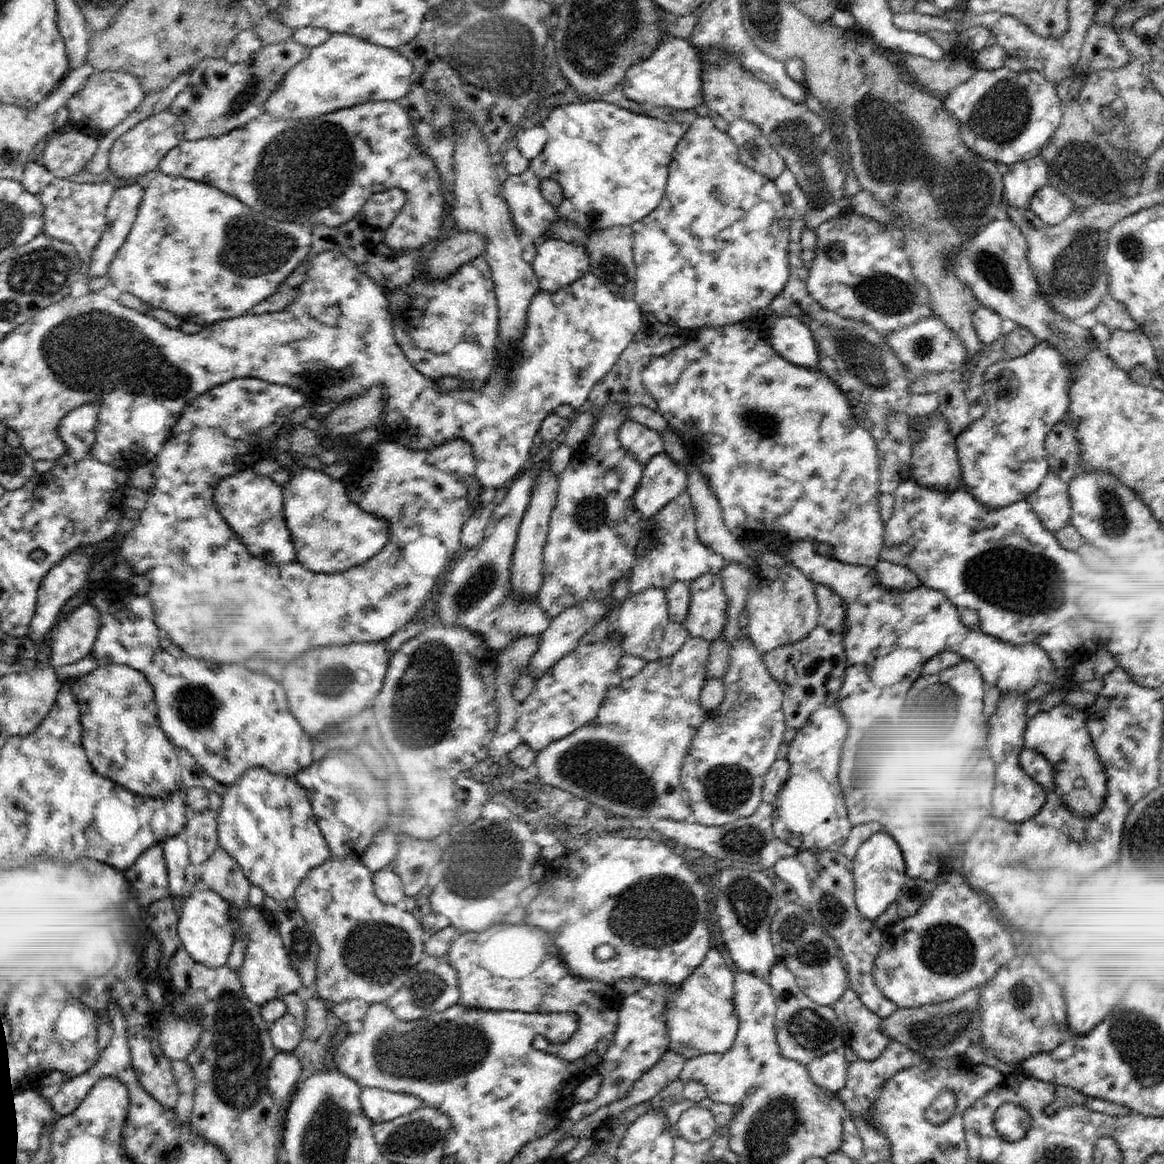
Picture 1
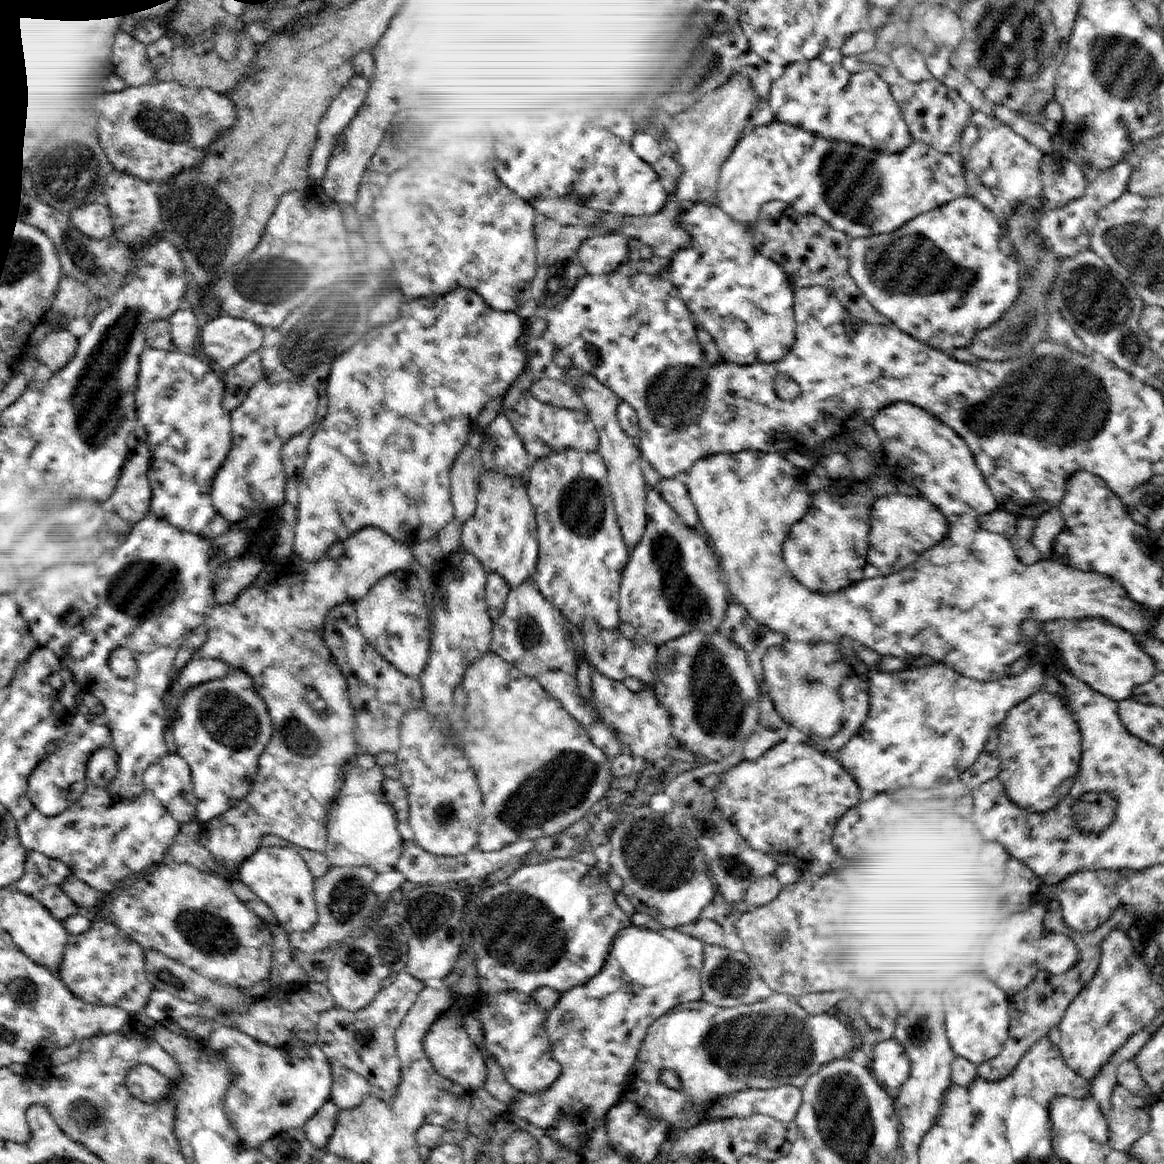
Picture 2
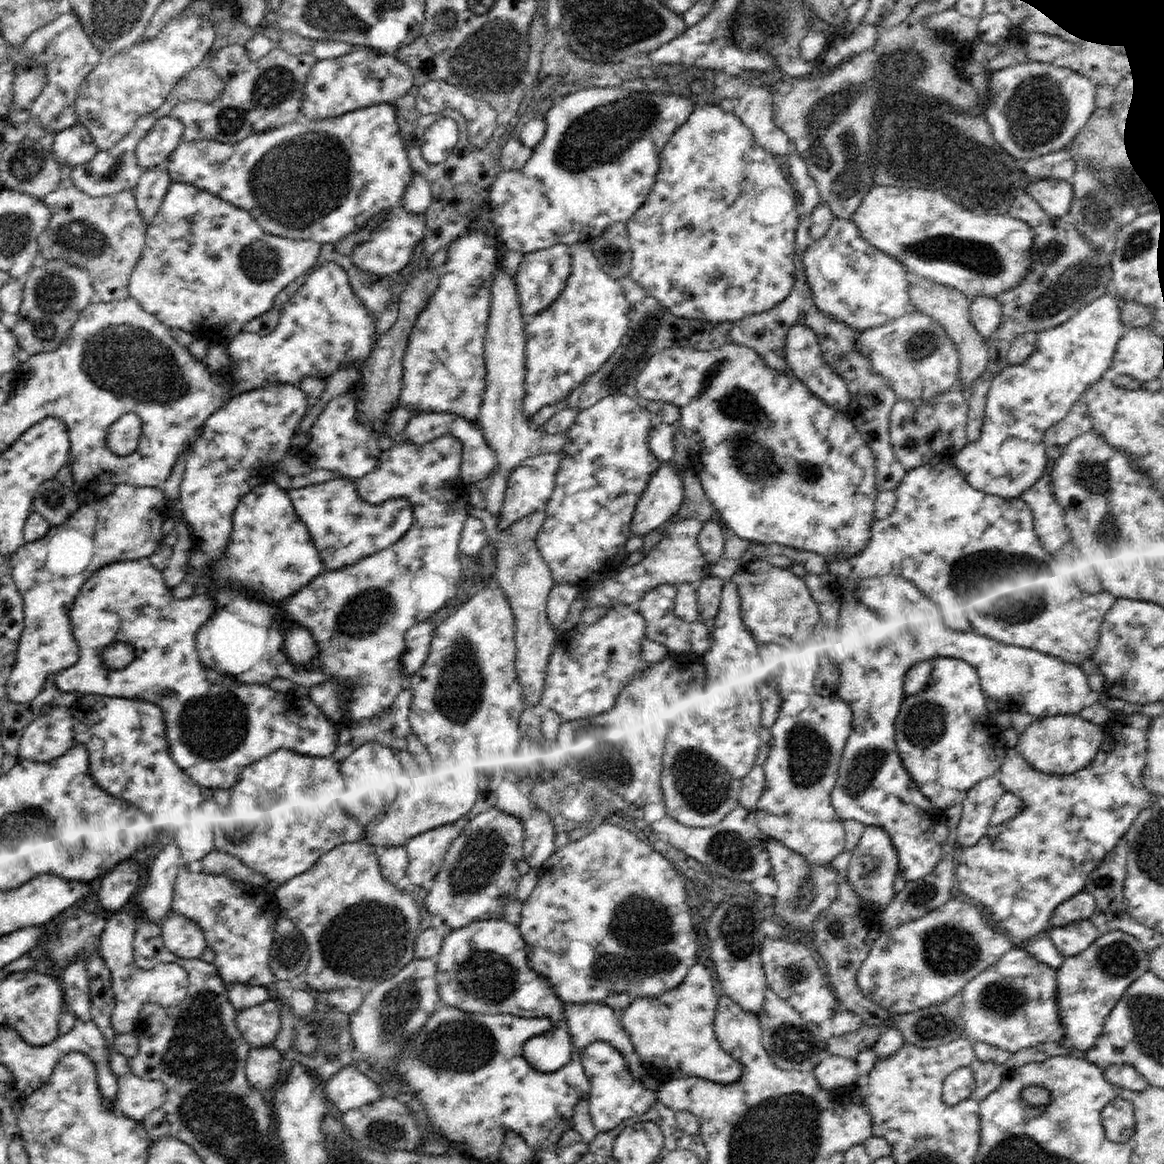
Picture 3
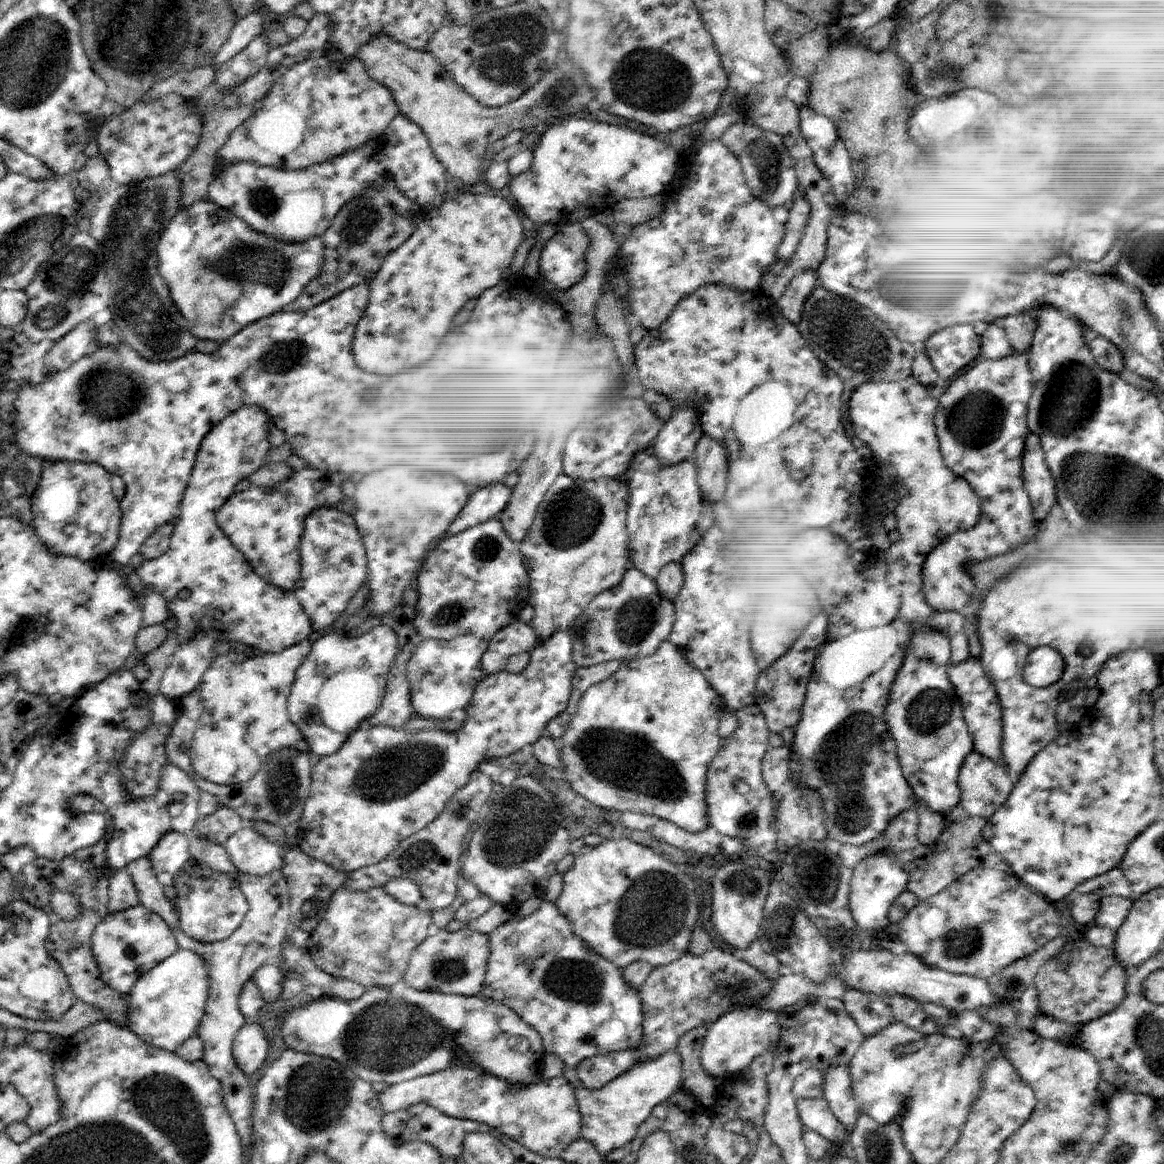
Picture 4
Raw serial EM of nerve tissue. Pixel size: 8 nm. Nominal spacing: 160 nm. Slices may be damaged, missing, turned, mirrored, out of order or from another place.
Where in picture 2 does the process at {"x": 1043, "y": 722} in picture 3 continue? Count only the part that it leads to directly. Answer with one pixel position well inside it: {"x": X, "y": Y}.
{"x": 57, "y": 783}

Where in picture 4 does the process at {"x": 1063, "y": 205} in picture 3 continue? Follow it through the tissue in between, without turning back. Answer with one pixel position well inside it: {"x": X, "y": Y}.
{"x": 1087, "y": 238}

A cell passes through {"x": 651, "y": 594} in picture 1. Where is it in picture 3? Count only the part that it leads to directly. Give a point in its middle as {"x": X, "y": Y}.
{"x": 656, "y": 605}

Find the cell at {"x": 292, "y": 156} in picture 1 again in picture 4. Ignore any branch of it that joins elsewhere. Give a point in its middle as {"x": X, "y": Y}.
{"x": 290, "y": 207}

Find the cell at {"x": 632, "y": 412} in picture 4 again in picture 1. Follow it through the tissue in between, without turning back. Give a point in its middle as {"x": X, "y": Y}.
{"x": 642, "y": 444}

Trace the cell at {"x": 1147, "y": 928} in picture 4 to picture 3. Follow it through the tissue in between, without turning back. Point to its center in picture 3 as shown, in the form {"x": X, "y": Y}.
{"x": 1089, "y": 986}

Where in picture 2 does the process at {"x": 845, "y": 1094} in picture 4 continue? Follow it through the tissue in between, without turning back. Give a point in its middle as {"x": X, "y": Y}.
{"x": 318, "y": 1131}

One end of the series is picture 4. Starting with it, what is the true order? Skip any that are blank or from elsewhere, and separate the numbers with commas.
4, 2, 1, 3

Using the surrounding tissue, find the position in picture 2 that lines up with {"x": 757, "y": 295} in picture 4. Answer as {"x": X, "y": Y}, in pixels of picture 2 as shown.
{"x": 409, "y": 278}

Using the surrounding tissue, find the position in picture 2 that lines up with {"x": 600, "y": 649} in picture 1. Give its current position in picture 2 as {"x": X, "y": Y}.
{"x": 562, "y": 651}

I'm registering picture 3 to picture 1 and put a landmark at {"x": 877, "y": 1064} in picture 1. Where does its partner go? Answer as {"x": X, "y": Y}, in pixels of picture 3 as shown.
{"x": 878, "y": 1066}

